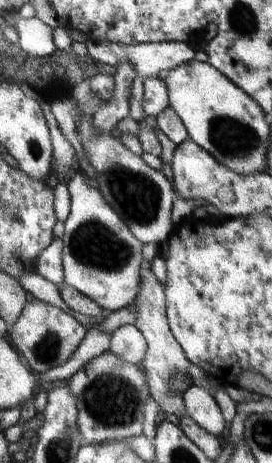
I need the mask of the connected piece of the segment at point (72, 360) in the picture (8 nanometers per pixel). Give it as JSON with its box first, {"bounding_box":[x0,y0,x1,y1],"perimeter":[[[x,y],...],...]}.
{"bounding_box":[39,328,112,381],"perimeter":[[[89,328],[86,336],[76,349],[76,352],[62,366],[46,371],[39,379],[43,381],[57,381],[58,379],[69,379],[74,373],[83,367],[91,358],[97,357],[110,349],[112,335],[98,328]]]}

